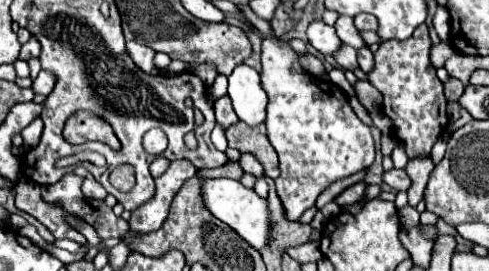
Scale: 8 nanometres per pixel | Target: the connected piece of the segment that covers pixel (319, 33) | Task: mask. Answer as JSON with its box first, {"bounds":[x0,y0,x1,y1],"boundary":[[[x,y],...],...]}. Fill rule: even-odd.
{"bounds":[307,20,341,54],"boundary":[[[321,20],[309,24],[309,28],[307,28],[307,40],[321,54],[333,54],[335,48],[341,46],[341,40],[337,38],[335,28],[327,26]]]}

